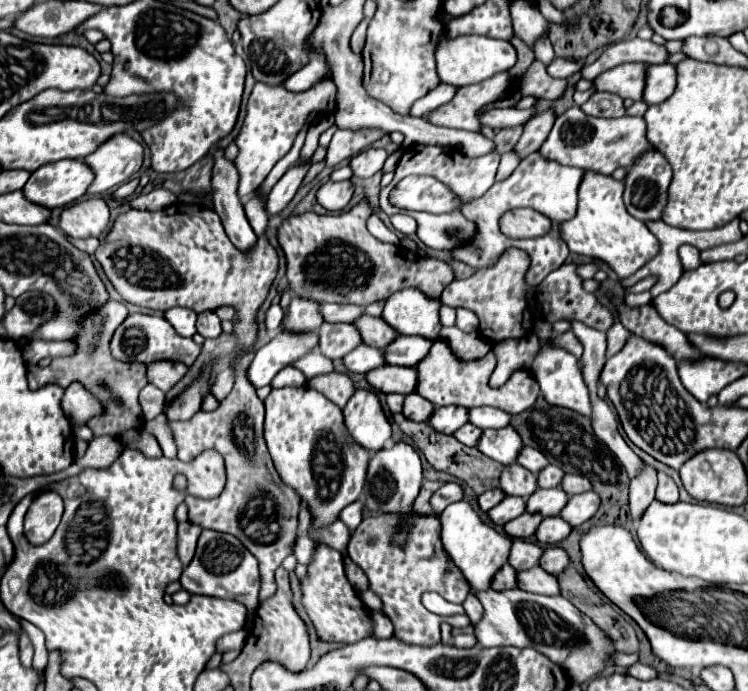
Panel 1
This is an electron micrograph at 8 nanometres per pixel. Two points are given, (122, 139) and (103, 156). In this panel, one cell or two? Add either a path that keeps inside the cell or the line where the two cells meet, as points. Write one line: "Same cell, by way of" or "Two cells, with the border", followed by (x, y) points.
Same cell, by way of (113, 156)

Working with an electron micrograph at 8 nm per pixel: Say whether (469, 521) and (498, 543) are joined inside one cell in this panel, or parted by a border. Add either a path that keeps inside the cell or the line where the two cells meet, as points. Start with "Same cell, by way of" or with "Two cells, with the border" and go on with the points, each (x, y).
Same cell, by way of (476, 543)

